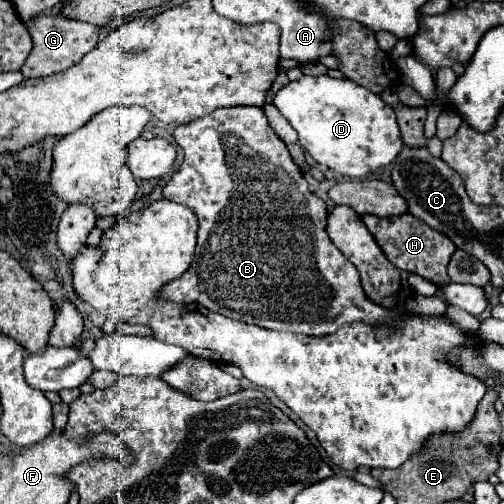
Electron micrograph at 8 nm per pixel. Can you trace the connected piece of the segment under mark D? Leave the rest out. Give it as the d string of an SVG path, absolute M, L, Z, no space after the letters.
M303 75L299 81L291 81L287 87L283 87L275 95L273 103L281 111L281 115L291 123L291 127L299 133L299 145L305 149L305 153L309 153L317 163L323 163L341 175L363 177L381 167L387 167L403 147L393 107L387 105L379 95L357 85L355 81L333 79L329 75Z

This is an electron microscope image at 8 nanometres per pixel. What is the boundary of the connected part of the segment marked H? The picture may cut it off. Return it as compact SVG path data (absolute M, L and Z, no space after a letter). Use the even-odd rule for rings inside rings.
M405 213L405 215L399 215L399 217L387 217L387 219L379 219L379 217L373 217L373 215L363 215L363 223L373 233L375 241L379 243L379 247L383 249L387 259L393 265L397 265L399 269L403 269L407 273L421 275L429 281L433 279L433 283L437 287L447 285L447 281L451 281L449 275L447 275L447 263L449 263L449 259L455 251L455 245L447 235L431 229L427 223L419 221L411 213Z

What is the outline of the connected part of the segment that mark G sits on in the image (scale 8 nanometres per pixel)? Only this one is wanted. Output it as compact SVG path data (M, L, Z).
M57 13L57 15L39 15L35 19L25 21L25 27L33 39L33 51L29 53L21 73L25 75L25 79L37 79L37 77L47 77L59 71L65 71L69 67L73 67L75 63L79 63L91 49L95 49L97 41L99 41L99 33L97 27L85 21L75 21L75 19L67 19L65 15Z

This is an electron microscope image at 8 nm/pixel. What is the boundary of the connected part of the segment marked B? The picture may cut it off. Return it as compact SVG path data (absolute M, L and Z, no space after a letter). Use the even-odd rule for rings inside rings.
M229 107L229 109L219 109L199 121L187 123L187 125L179 125L173 131L175 141L179 143L179 147L183 149L185 157L183 163L179 167L179 171L171 177L171 181L167 183L167 187L163 189L163 197L171 199L175 203L183 203L187 207L191 207L197 217L199 217L199 231L197 231L197 249L195 249L195 261L191 263L191 269L171 281L167 285L167 289L163 289L163 297L175 301L175 303L199 303L203 307L207 307L209 311L221 313L229 319L239 319L243 323L253 323L259 325L263 329L271 329L271 331L291 331L291 333L303 333L303 335L315 335L315 337L325 337L325 335L333 335L337 329L341 329L343 325L361 321L373 327L391 327L397 325L397 321L403 317L403 311L395 311L395 309L385 309L381 305L375 305L363 291L361 281L359 281L359 273L355 269L355 265L331 243L325 225L327 225L327 209L325 203L315 197L309 191L309 185L303 177L303 171L293 163L285 143L275 135L275 131L271 129L271 125L267 123L263 111L259 107Z

